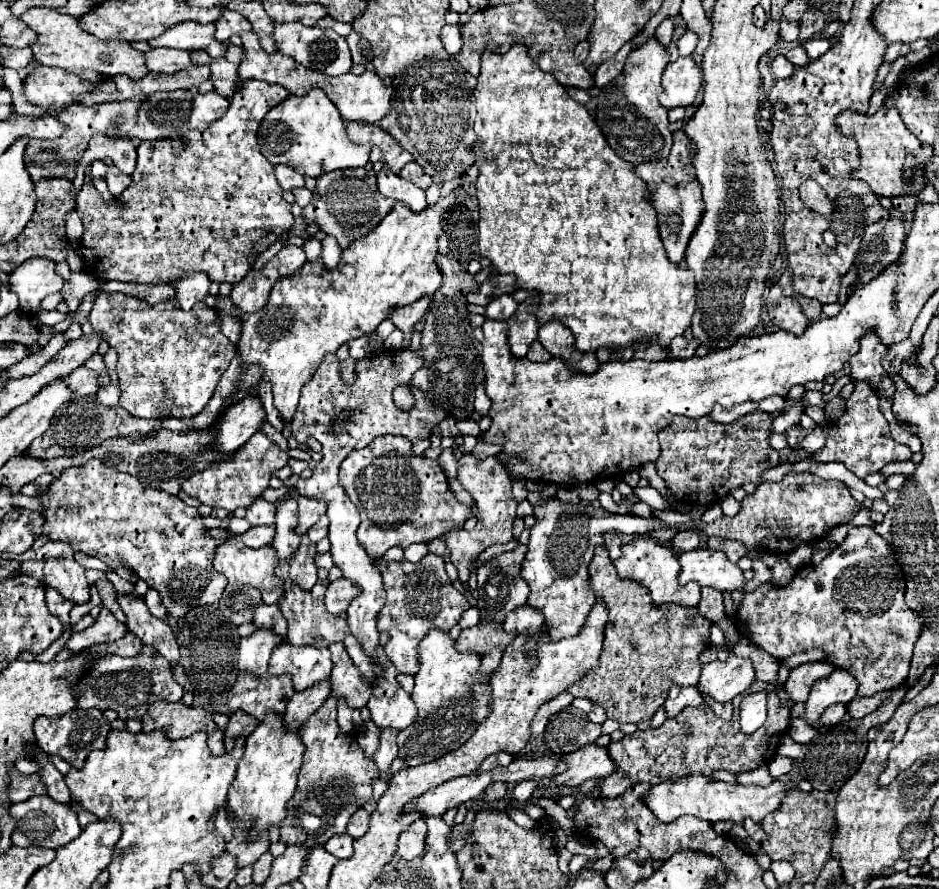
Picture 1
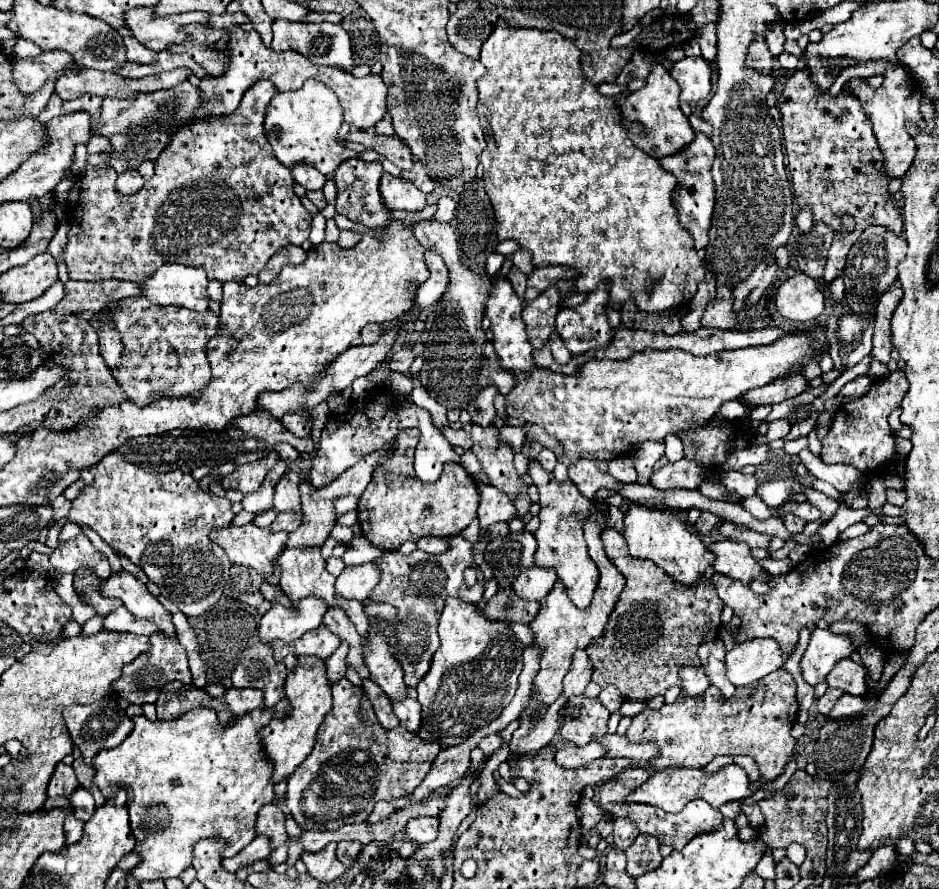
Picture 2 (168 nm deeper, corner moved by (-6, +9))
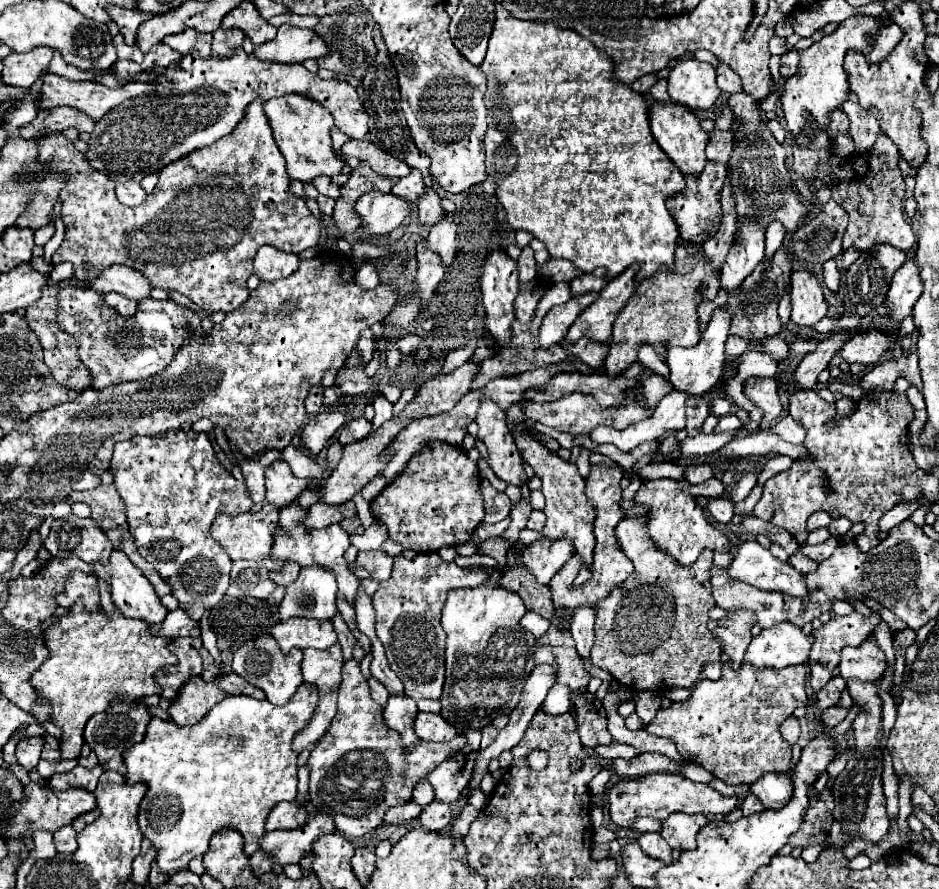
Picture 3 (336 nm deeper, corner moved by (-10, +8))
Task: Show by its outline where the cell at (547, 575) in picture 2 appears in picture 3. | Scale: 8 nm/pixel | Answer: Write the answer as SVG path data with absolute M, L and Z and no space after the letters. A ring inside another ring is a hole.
M540 537L534 543L530 543L522 553L524 565L540 583L548 583L570 557L572 545L568 543L568 539L546 537Z

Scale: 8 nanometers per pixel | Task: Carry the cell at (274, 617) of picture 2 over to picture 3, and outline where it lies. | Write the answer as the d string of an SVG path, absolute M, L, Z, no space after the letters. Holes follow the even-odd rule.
M302 567L294 583L286 587L280 603L280 621L290 617L330 619L336 609L336 575L326 567Z

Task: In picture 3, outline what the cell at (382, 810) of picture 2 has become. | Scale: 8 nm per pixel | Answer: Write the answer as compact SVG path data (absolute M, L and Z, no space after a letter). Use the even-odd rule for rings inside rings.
M408 801L404 805L398 805L398 807L392 807L386 811L386 819L384 823L400 823L400 821L412 821L412 819L418 819L422 813L422 807L414 801Z

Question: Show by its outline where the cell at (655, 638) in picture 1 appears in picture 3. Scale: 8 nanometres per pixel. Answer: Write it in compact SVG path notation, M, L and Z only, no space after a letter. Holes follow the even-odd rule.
M640 513L626 515L616 527L616 537L632 559L634 573L596 607L596 639L590 659L632 691L666 691L674 685L690 689L698 683L704 663L720 661L720 645L708 631L708 611L716 605L710 587L714 551L702 551L692 567L680 567L656 549L646 523L648 513Z

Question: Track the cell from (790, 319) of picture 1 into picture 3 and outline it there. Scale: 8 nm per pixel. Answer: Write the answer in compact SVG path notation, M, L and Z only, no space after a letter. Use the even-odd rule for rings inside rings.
M794 271L792 273L792 323L800 327L812 327L820 319L826 317L828 305L824 299L822 285L818 277L810 271Z

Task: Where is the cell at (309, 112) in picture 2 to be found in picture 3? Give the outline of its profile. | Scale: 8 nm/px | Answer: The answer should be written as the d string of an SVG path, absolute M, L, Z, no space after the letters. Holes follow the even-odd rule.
M290 93L290 95L266 101L264 113L272 127L274 141L286 159L286 173L290 181L308 183L314 177L320 177L320 175L332 177L342 171L344 163L332 153L330 129L334 127L334 121L332 121L332 115L320 103L304 95Z

